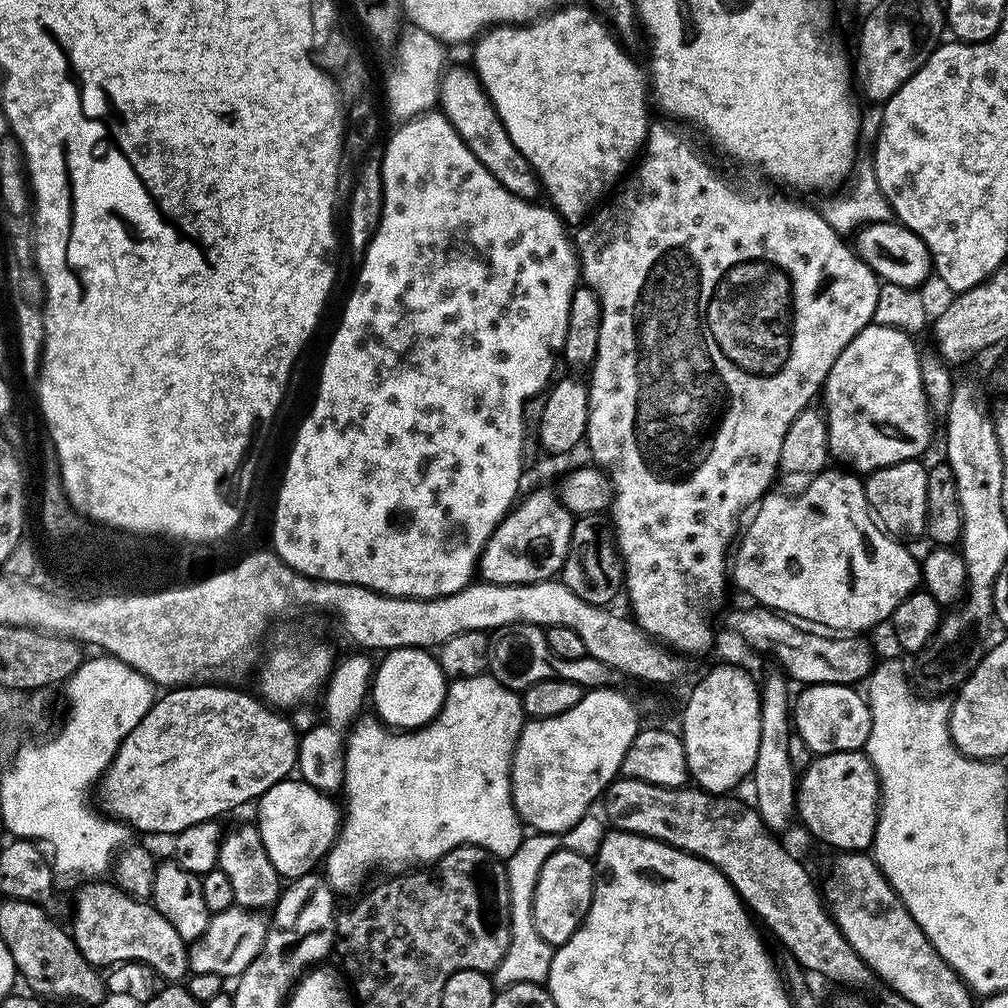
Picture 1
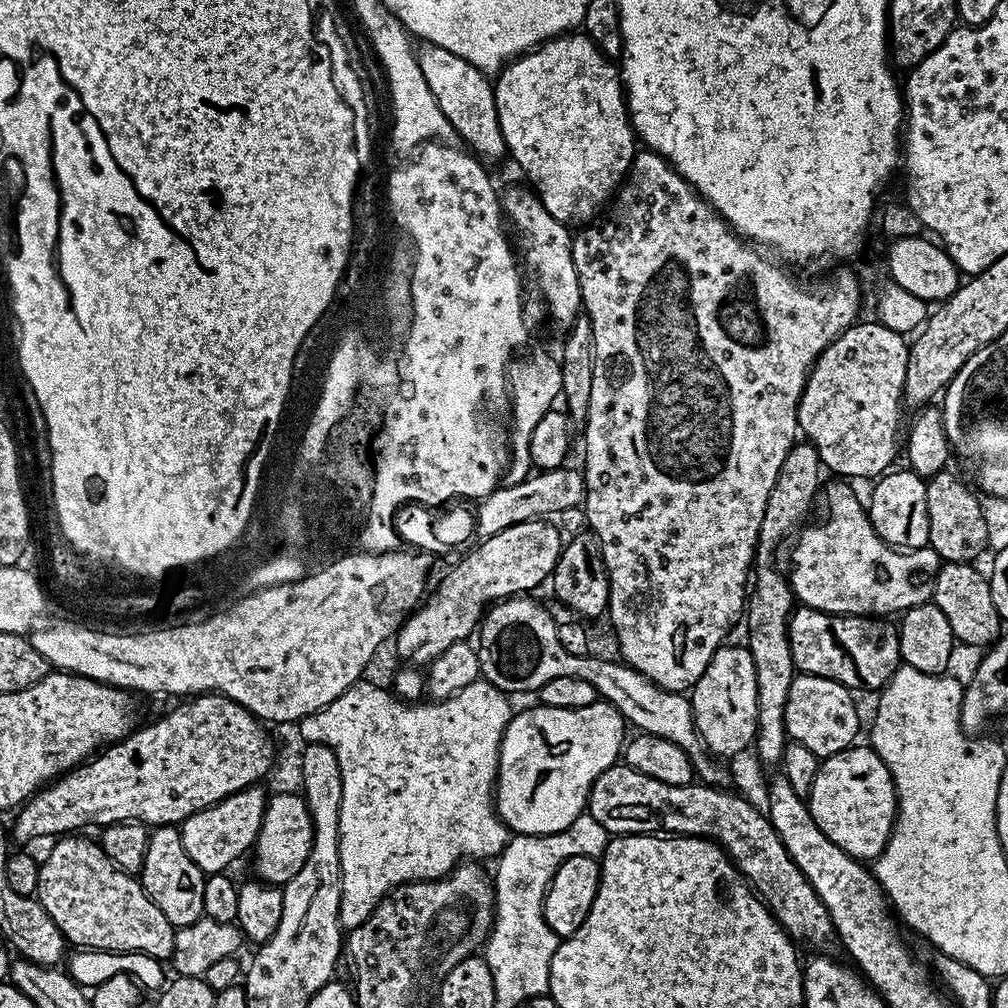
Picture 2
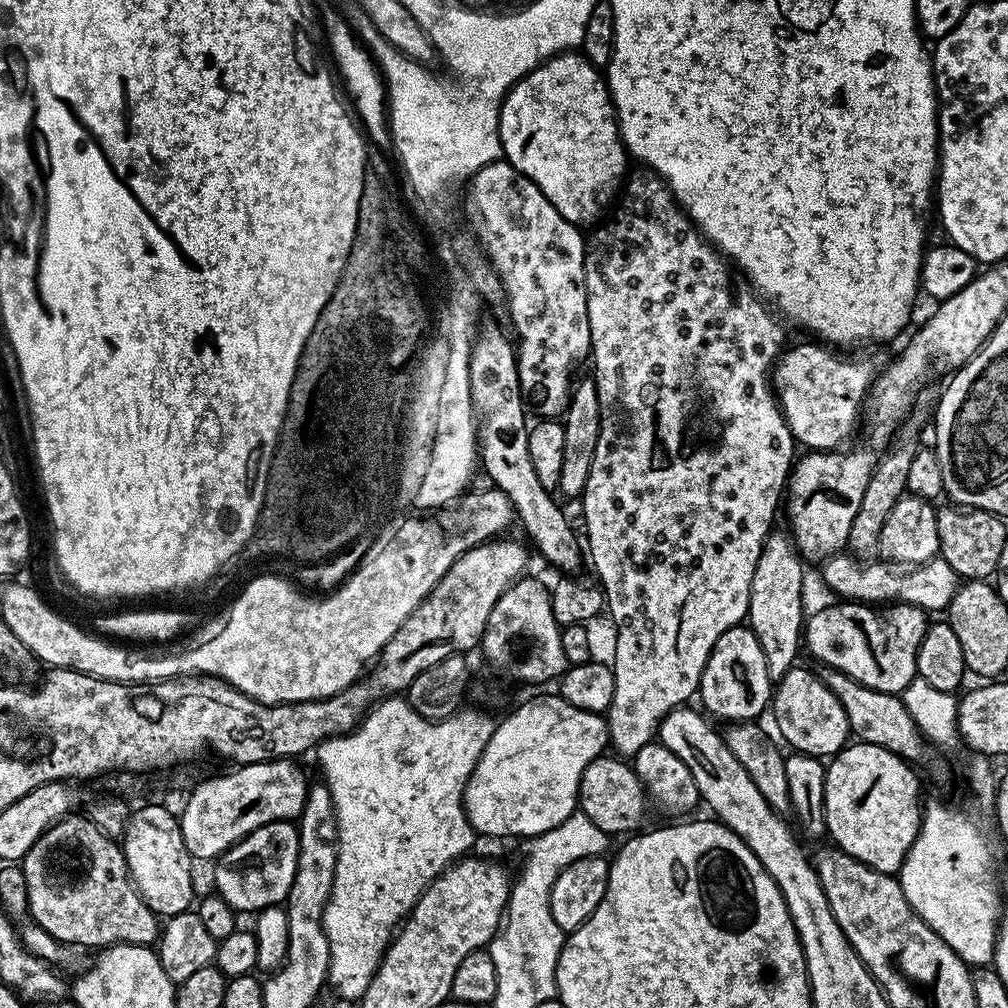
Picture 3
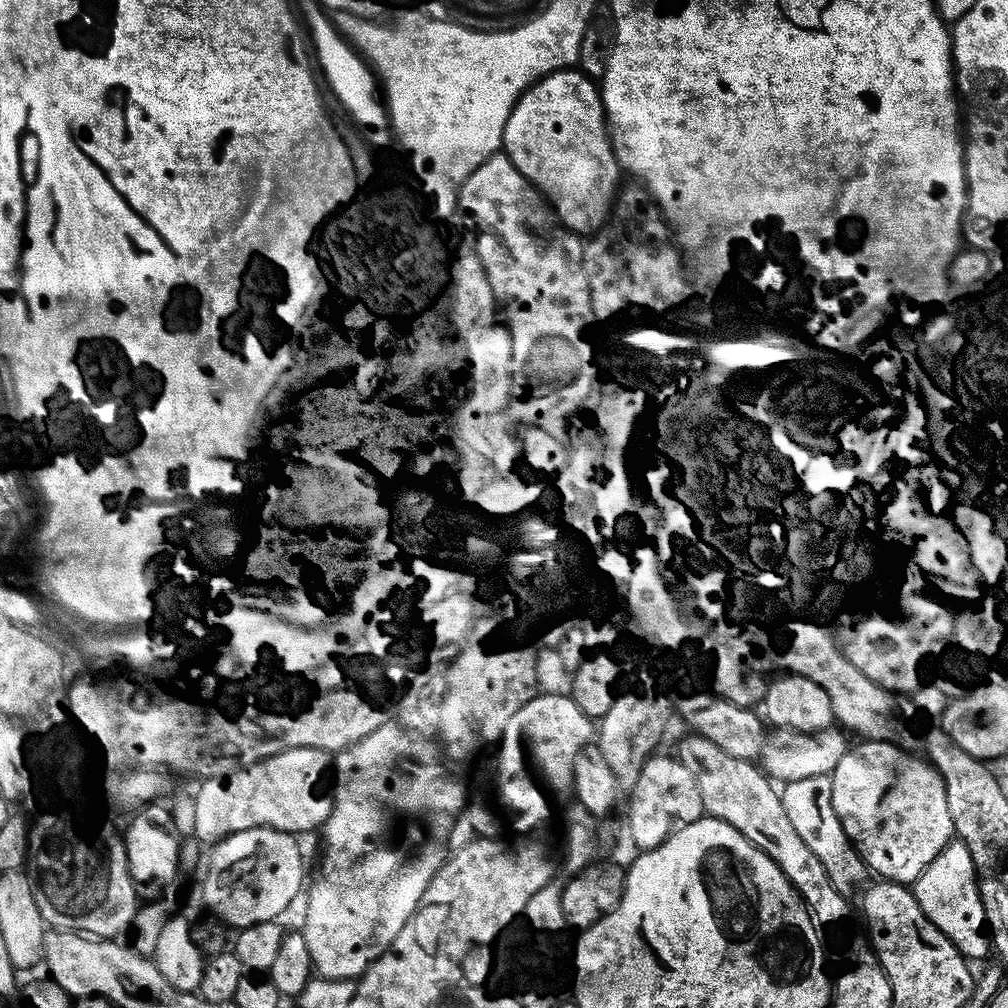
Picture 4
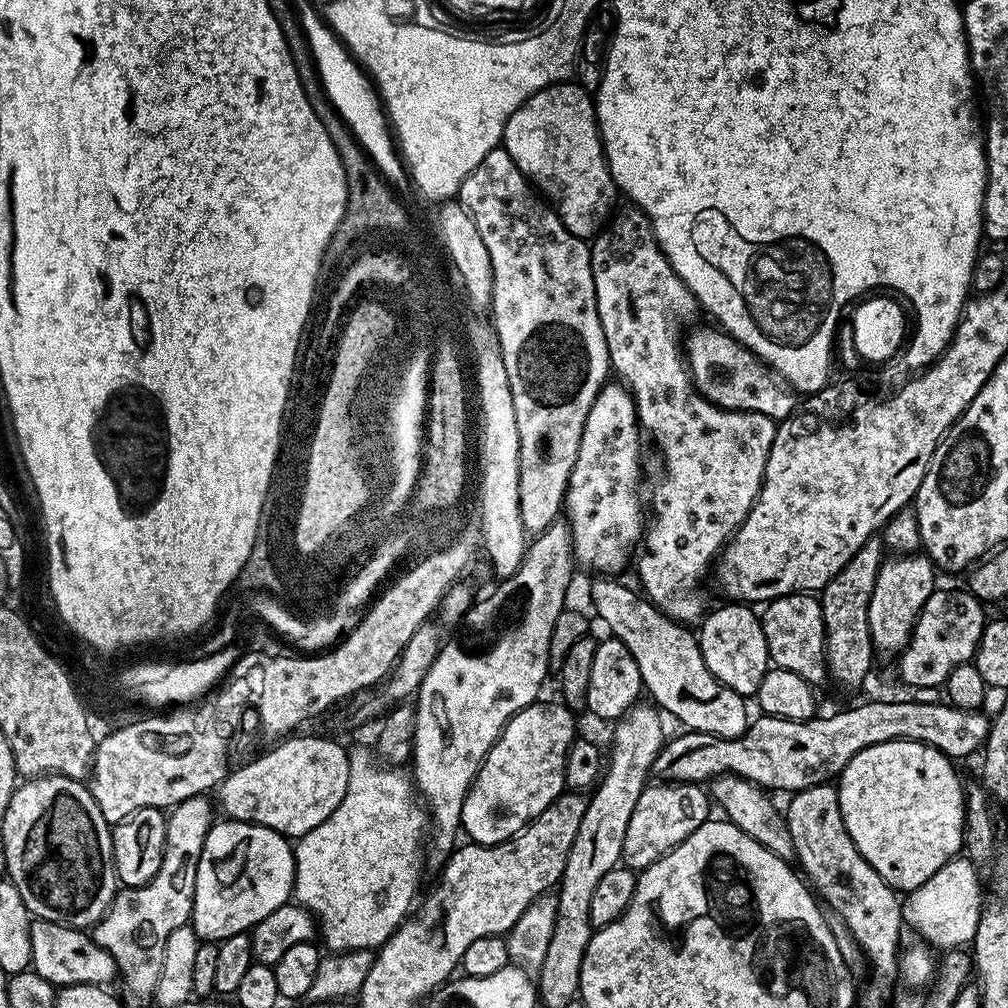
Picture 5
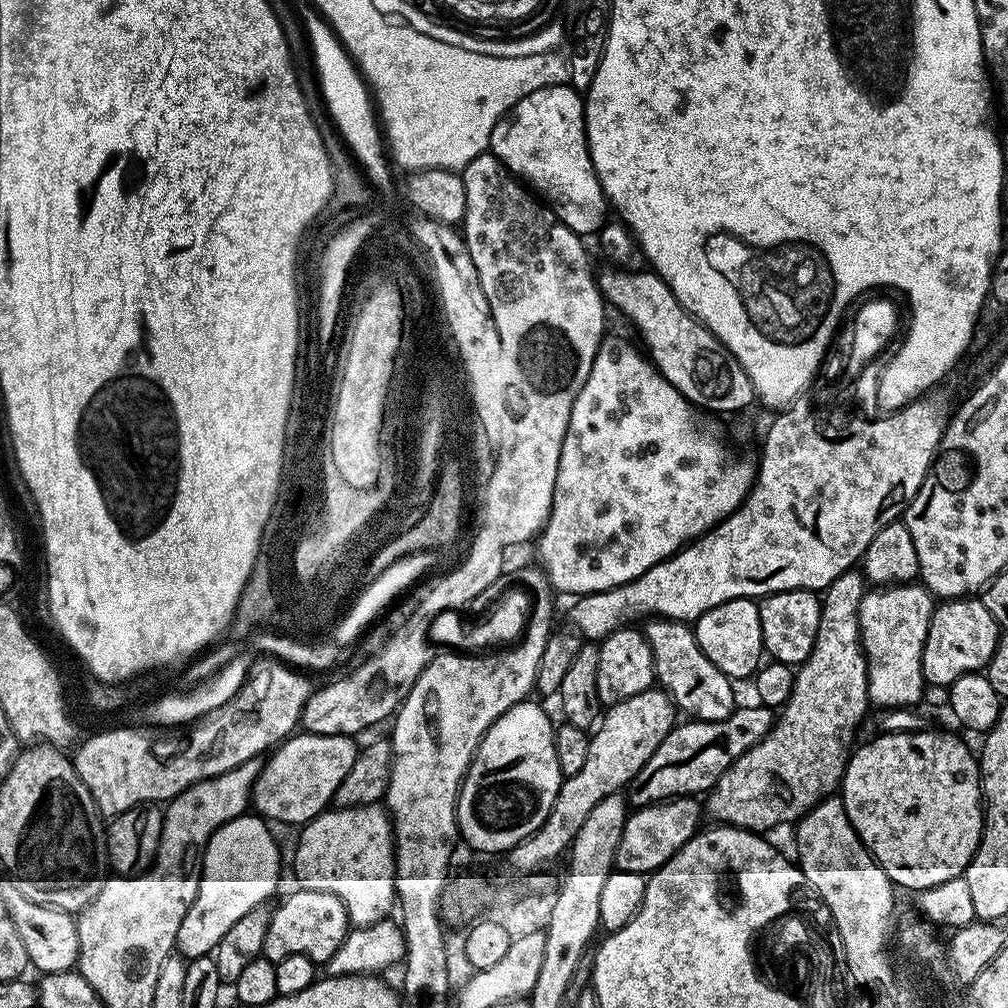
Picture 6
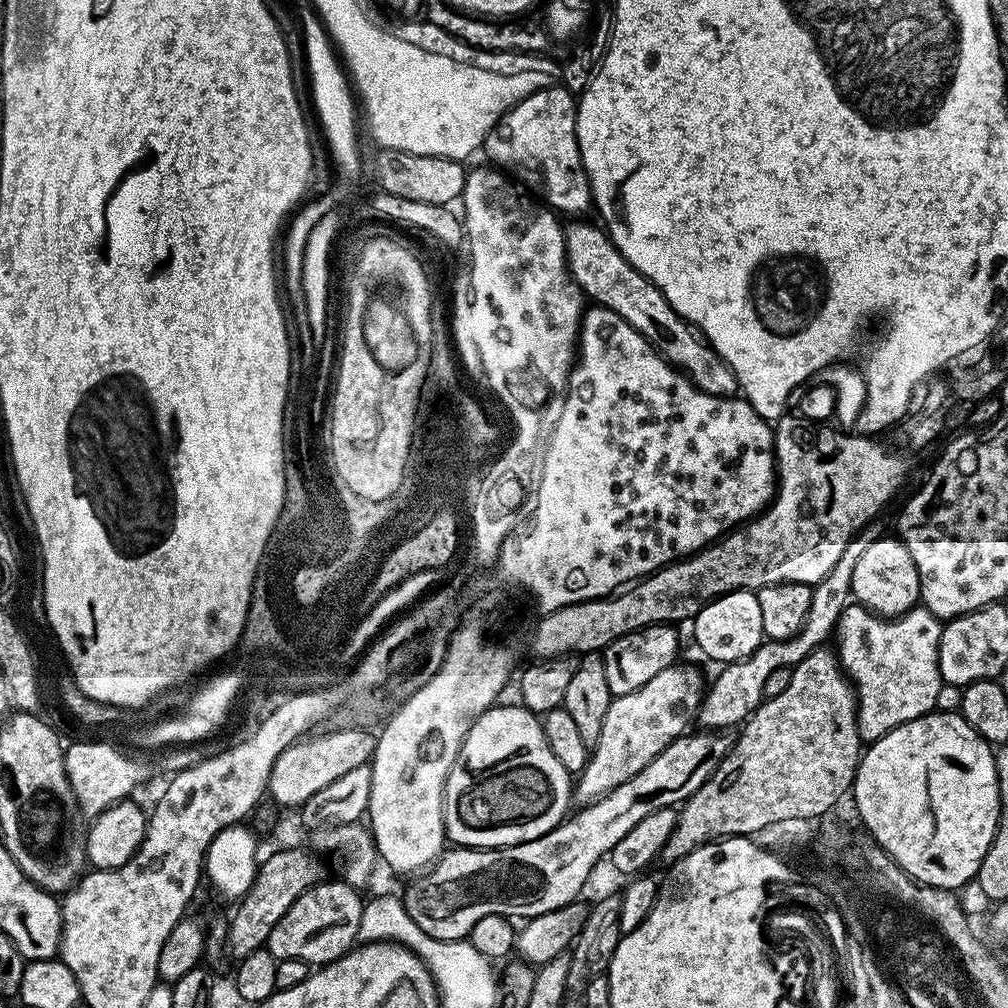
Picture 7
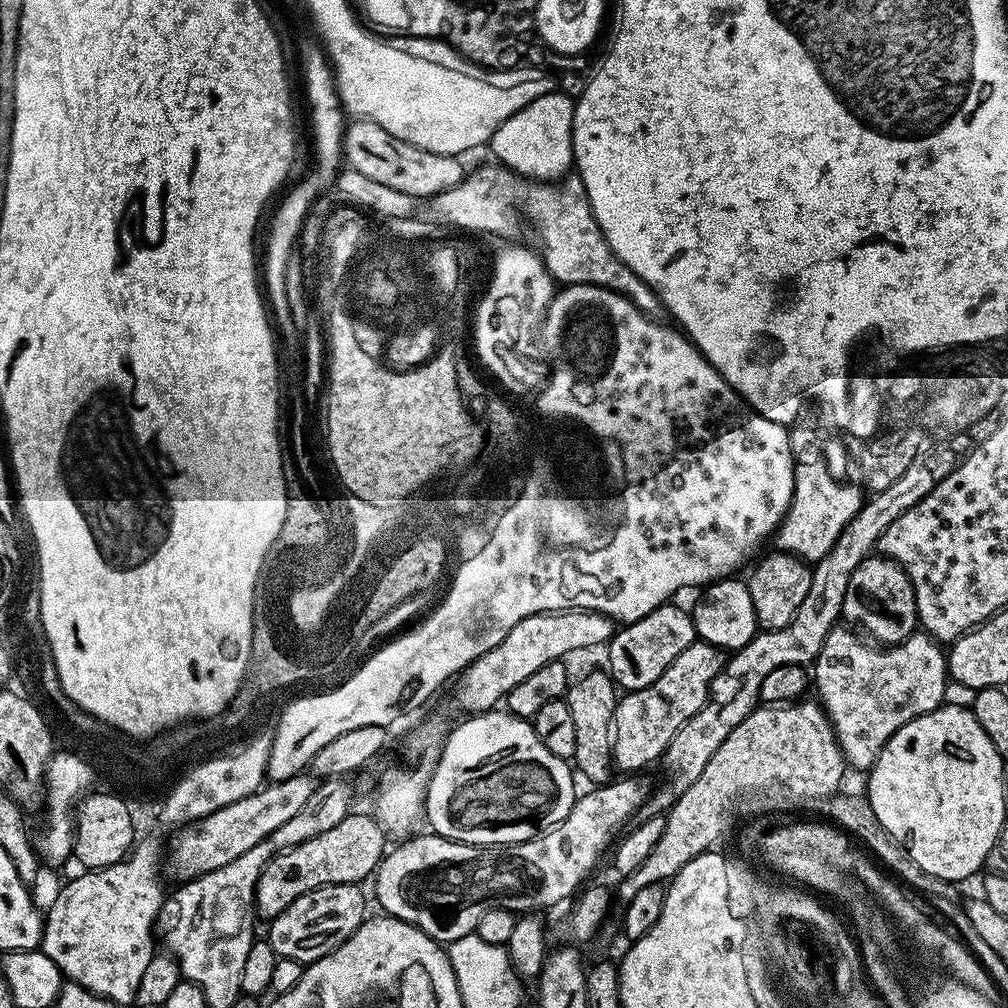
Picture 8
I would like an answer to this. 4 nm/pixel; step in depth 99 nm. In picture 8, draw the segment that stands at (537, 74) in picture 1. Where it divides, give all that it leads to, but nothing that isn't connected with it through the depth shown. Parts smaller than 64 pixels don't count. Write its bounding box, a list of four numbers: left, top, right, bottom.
[490,90,576,182]

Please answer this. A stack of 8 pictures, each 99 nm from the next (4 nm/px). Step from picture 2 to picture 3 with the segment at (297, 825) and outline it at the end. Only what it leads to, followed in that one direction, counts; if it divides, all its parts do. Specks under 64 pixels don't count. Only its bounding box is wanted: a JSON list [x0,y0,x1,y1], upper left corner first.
[215,820,298,914]

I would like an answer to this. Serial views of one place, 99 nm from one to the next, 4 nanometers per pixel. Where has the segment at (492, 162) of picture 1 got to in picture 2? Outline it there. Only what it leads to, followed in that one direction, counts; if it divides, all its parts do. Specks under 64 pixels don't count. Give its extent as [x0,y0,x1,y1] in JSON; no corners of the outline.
[415,43,505,161]

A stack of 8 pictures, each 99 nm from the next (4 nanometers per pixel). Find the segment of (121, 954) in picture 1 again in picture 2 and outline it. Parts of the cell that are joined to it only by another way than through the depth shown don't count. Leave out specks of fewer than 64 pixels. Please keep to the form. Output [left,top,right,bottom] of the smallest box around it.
[34,834,176,962]

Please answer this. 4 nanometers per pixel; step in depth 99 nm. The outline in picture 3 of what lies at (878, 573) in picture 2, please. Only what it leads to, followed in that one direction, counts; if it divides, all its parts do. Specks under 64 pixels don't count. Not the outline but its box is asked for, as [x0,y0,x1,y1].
[823,554,958,613]

